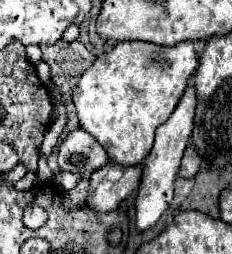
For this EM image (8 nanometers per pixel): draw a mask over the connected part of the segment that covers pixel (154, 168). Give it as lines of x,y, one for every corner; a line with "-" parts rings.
189,81
189,87
185,89
185,95
181,97
181,103
175,107
173,115
161,127
157,127
155,145
153,145
153,151
149,153
149,157
143,161
143,179
141,179
141,185
139,185
139,191
137,191
137,205
135,205
137,217
135,217
135,221
137,221
139,231
153,227
173,199
173,181
177,177
183,151
185,151
189,137
191,137
191,131
193,131
195,105
197,105
195,85

